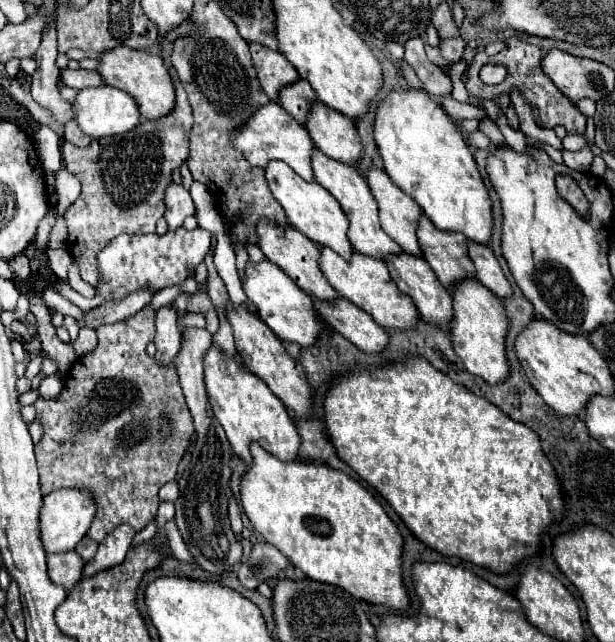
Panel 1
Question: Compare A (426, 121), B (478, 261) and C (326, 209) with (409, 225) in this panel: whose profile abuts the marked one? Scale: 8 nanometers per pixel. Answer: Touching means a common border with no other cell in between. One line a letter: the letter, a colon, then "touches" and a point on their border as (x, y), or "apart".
A: touches (402, 189)
B: apart
C: apart

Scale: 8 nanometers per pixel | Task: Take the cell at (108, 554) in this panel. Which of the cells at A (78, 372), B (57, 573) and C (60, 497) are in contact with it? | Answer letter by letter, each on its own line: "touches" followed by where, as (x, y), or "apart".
A: touches (115, 527)
B: touches (81, 571)
C: apart

